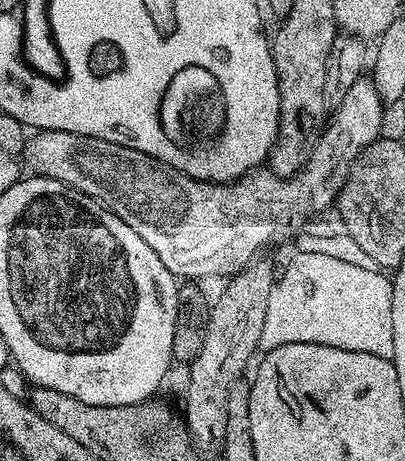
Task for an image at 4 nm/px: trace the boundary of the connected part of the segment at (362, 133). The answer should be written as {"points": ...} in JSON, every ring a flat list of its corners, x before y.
{"points":[[362,78,354,82,354,86,350,86,350,90,346,92,346,98,335,105,330,116,331,123,319,133,318,139,313,143,312,158,308,161,306,170,297,172,291,178,275,176,267,167,261,166,231,182,196,180,169,164,150,158,150,154,142,154,142,150,118,146,118,142,106,142,102,138,70,134,66,130,40,130,29,135,22,156,26,164,28,159,35,175,49,176,51,180,62,182,99,200,115,216,122,218,122,222,126,222,126,226,130,226,130,230,134,230,134,234,138,234,138,238,142,238,142,242,146,242,146,246,150,246,150,250,154,250,154,254,162,258,162,266,166,266,166,270,170,270,173,276,231,278,261,255,260,248,268,248,273,243,272,248,277,242,291,241,315,212,324,212,327,208,329,211,335,205,362,150,381,139,384,111,385,102,372,79]]}

